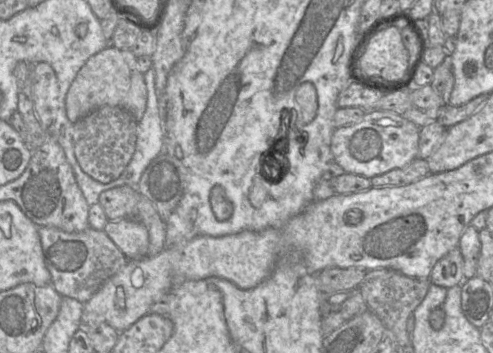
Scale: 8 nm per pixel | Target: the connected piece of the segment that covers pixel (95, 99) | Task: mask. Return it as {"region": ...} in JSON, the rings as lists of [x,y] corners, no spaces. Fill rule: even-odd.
{"region":[[[108,46],[91,56],[77,73],[66,95],[66,114],[72,123],[102,106],[117,106],[129,111],[139,122],[146,110],[147,88],[137,67],[137,57],[129,49]]]}

